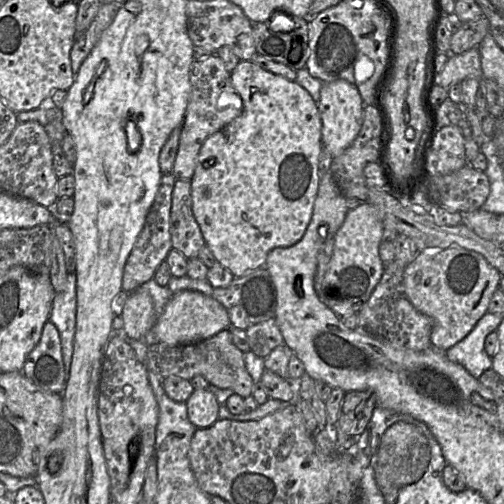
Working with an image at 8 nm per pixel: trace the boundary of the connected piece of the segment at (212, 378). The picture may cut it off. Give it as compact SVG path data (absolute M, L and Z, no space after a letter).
M230 329L190 345L170 346L155 343L147 348L147 369L153 371L161 379L178 376L190 380L195 376L203 376L210 385L220 389L230 389L242 398L252 395L253 379L246 370L243 352L232 341Z

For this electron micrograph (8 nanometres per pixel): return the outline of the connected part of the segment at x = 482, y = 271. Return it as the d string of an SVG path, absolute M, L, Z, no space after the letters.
M449 247L439 252L420 251L405 267L403 282L412 305L432 319L431 344L446 351L464 339L488 312L501 277L500 272L479 253L462 247Z

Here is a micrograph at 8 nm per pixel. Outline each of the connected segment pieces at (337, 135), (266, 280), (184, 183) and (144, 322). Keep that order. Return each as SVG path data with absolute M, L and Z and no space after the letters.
M346 80L322 83L318 110L322 122L322 144L332 158L342 154L355 140L360 132L364 102L357 88Z
M265 267L247 272L241 277L234 277L224 288L214 288L211 297L220 302L227 310L231 327L246 330L252 325L266 321L275 316L276 290Z
M176 179L174 184L170 211L170 235L172 249L187 259L197 258L200 249L206 245L192 212L191 184L188 180Z
M142 289L129 293L121 318L123 329L120 333L129 339L143 340L156 322L154 304L149 293Z

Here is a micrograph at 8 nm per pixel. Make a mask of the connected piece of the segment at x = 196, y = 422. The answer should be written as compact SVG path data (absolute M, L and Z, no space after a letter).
M208 389L194 390L185 402L189 421L197 428L208 428L219 418L216 396Z

